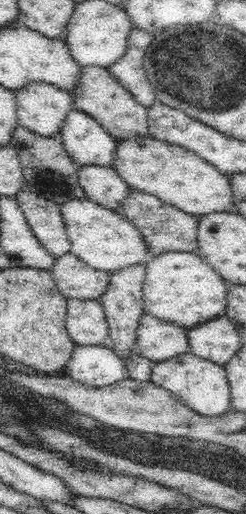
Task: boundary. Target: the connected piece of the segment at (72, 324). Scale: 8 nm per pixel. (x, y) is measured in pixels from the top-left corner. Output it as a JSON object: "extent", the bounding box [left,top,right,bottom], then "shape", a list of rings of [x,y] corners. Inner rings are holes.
{"extent":[66,298,109,346],"shape":[[[66,298],[67,332],[76,345],[101,346],[109,341],[109,329],[101,300]]]}

